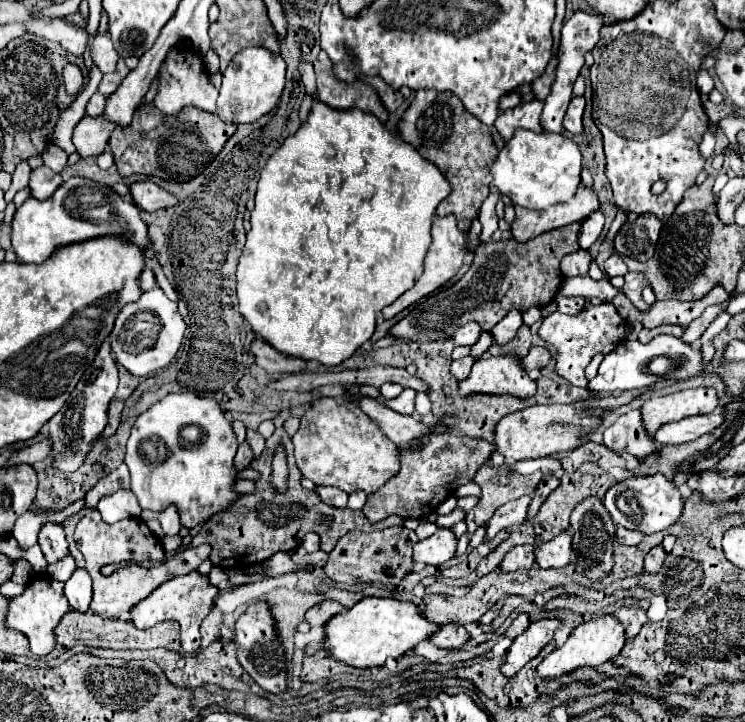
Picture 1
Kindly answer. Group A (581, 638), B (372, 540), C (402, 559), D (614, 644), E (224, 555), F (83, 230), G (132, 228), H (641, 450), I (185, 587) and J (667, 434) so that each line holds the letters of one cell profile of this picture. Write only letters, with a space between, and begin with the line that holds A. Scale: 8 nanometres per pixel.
A D
B C
E
F G
H
I
J

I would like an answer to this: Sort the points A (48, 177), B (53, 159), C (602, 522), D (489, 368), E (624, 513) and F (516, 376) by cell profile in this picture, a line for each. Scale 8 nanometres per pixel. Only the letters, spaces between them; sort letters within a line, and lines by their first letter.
A
B
C
D F
E

